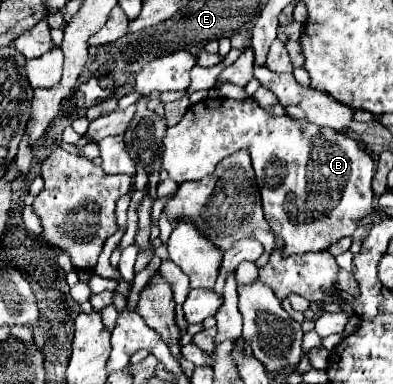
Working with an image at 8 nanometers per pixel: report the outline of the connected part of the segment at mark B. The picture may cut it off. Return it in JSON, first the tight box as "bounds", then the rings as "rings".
{"bounds":[163,99,377,255],"rings":[[[203,99],[197,105],[191,105],[175,127],[167,129],[163,145],[163,169],[167,169],[169,177],[179,185],[211,175],[215,171],[215,165],[229,157],[229,153],[247,147],[259,183],[263,215],[273,235],[283,241],[283,255],[323,251],[339,239],[351,237],[357,229],[359,219],[377,217],[377,195],[371,191],[375,163],[363,149],[359,149],[353,137],[313,123],[295,121],[287,115],[275,117],[255,101],[239,103],[233,99]]]}

